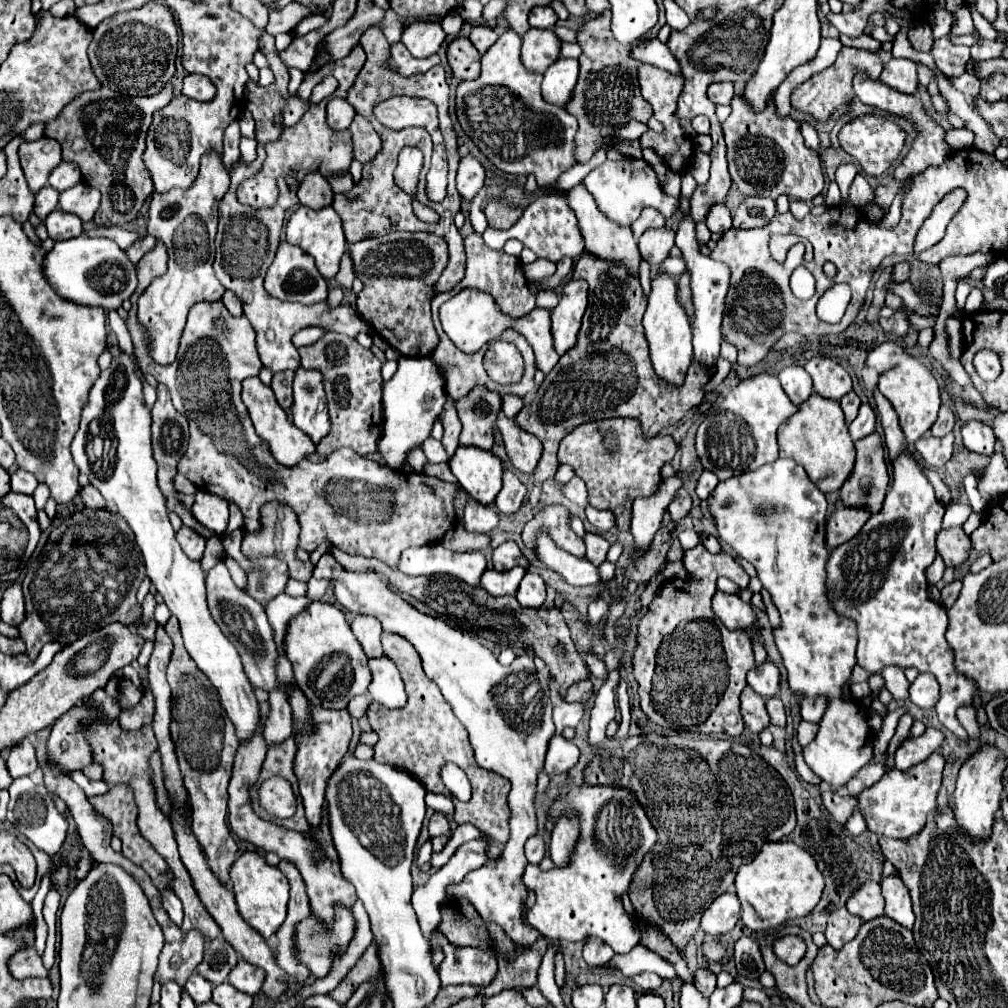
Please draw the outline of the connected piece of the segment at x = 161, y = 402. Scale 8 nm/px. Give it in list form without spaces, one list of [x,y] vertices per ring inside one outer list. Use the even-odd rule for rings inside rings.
[[[158,384],[158,400],[152,408],[152,448],[154,448],[154,460],[158,462],[158,484],[160,484],[160,490],[162,494],[166,496],[166,506],[168,510],[176,512],[180,516],[180,520],[184,522],[184,526],[196,530],[198,534],[202,534],[204,538],[210,538],[210,536],[216,536],[212,530],[208,530],[206,526],[198,524],[198,520],[192,516],[192,512],[180,502],[178,498],[178,492],[174,490],[174,476],[176,476],[176,468],[178,468],[178,460],[184,456],[186,452],[186,446],[188,446],[188,420],[186,416],[182,416],[180,412],[176,412],[176,408],[172,406],[172,400],[170,400],[170,392],[166,386]]]

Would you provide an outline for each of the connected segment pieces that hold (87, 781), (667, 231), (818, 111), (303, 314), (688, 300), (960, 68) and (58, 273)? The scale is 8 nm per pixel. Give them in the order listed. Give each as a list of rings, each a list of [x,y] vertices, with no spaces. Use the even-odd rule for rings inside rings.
[[[72,770],[70,776],[72,776],[72,780],[74,780],[88,796],[98,796],[98,794],[108,792],[108,784],[106,784],[104,780],[92,780],[92,778],[84,776],[82,770]]]
[[[666,226],[646,230],[638,240],[642,260],[648,262],[650,266],[660,266],[668,258],[672,246],[674,246],[674,230]]]
[[[842,48],[840,54],[838,54],[838,58],[836,58],[836,62],[830,68],[814,74],[810,80],[806,80],[798,88],[794,88],[794,92],[792,92],[792,106],[796,106],[798,110],[808,112],[810,116],[814,116],[820,122],[828,120],[830,114],[838,106],[846,104],[852,98],[852,78],[854,78],[854,74],[858,70],[866,70],[870,74],[870,78],[878,78],[880,72],[882,72],[882,60],[880,60],[880,56],[872,54],[868,50]]]
[[[258,146],[258,158],[256,158],[254,164],[244,166],[242,162],[238,162],[236,166],[230,168],[232,184],[230,184],[228,192],[224,194],[224,198],[220,202],[220,214],[218,214],[214,272],[216,272],[216,278],[222,282],[222,286],[232,290],[240,298],[240,302],[244,306],[244,316],[250,320],[250,324],[256,330],[256,348],[258,348],[262,366],[272,370],[272,372],[280,372],[280,370],[296,370],[300,366],[298,350],[292,344],[292,336],[298,330],[302,330],[306,326],[322,326],[326,330],[334,330],[334,332],[346,334],[350,338],[356,338],[358,332],[370,332],[370,326],[348,304],[340,304],[338,308],[330,310],[326,302],[304,306],[304,304],[298,304],[298,302],[282,302],[282,300],[272,298],[270,294],[264,292],[262,280],[264,280],[266,268],[270,266],[274,252],[278,248],[280,230],[282,230],[282,224],[284,224],[286,210],[298,206],[296,190],[290,188],[284,178],[278,178],[280,198],[278,198],[278,204],[274,208],[258,212],[254,208],[246,208],[242,204],[238,204],[238,200],[234,196],[238,184],[242,180],[248,180],[250,176],[256,176],[262,170],[264,160],[266,160],[264,146]]]
[[[686,270],[680,278],[678,278],[678,302],[682,304],[686,316],[690,318],[690,322],[694,322],[694,304],[692,304],[692,292],[690,292],[690,272]]]
[[[950,34],[934,40],[932,46],[932,56],[936,66],[948,74],[948,76],[960,76],[964,72],[966,62],[970,60],[970,48],[968,46],[958,46],[950,40]]]
[[[78,236],[56,242],[44,260],[44,276],[64,298],[84,306],[100,306],[104,310],[120,308],[138,288],[138,266],[108,238]]]

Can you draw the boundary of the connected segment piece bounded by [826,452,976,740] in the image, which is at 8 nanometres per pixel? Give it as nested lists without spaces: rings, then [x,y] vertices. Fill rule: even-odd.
[[[906,452],[906,456],[898,456],[898,460],[894,462],[894,482],[890,492],[886,494],[882,512],[870,516],[870,520],[852,540],[832,550],[830,560],[826,564],[828,588],[830,588],[830,600],[834,608],[838,608],[838,612],[842,612],[844,616],[854,618],[858,624],[858,652],[856,652],[858,664],[866,668],[870,674],[876,674],[890,664],[896,664],[900,668],[914,666],[918,668],[918,672],[934,674],[940,684],[940,700],[936,704],[938,720],[958,738],[967,740],[968,734],[959,724],[956,710],[960,706],[972,704],[972,694],[976,692],[976,688],[972,680],[954,672],[952,652],[944,638],[944,632],[948,626],[946,610],[944,606],[934,604],[928,598],[928,590],[926,590],[928,584],[924,578],[924,570],[936,558],[934,536],[942,528],[942,516],[944,516],[944,506],[936,500],[930,482],[926,480],[926,476],[922,476],[922,470],[912,458],[912,454]]]

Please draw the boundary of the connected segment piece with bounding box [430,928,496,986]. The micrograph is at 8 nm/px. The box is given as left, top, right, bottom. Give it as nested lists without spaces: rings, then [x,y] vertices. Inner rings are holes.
[[[438,928],[432,930],[430,944],[438,946],[444,952],[444,960],[440,964],[442,986],[460,986],[460,984],[486,986],[494,978],[496,972],[494,956],[478,952],[476,948],[454,946]]]

